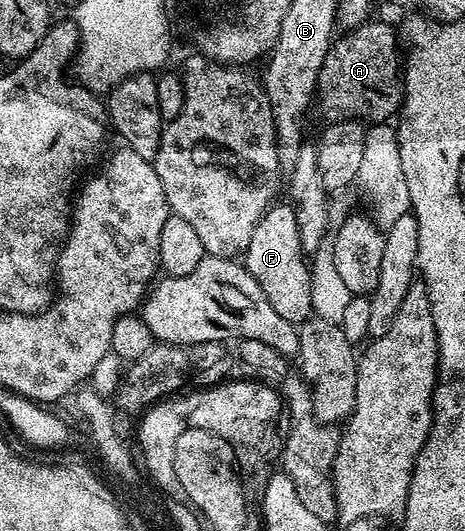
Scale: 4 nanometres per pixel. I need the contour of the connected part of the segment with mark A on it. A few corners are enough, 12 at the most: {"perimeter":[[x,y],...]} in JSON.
{"perimeter":[[370,20],[334,41],[317,77],[326,123],[400,111],[403,54]]}

